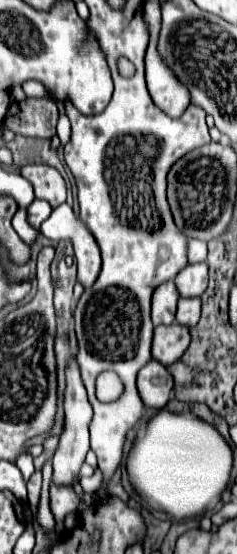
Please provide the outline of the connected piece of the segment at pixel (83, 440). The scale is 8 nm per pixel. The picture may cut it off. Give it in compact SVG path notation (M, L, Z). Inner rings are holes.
M75 356L69 358L65 368L65 396L63 396L63 410L65 410L65 424L61 432L61 440L57 446L57 452L53 456L53 482L55 484L73 484L73 480L79 476L79 468L85 460L85 454L89 450L89 422L91 422L91 404L87 400L87 392L81 380L79 364Z

